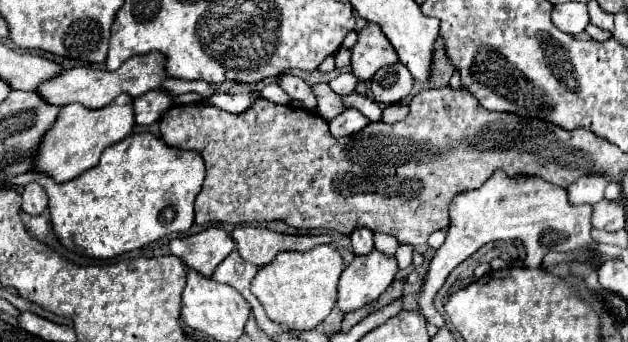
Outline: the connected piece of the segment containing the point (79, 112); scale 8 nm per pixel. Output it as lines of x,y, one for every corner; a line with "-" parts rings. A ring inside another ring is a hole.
128,94
116,96
110,104
98,110
80,104
68,104
62,108
56,126
48,130
44,142
40,144
36,172
46,172
56,182
68,182
88,168
94,168
100,160
100,154
112,144
124,140
134,130
134,126
134,98

